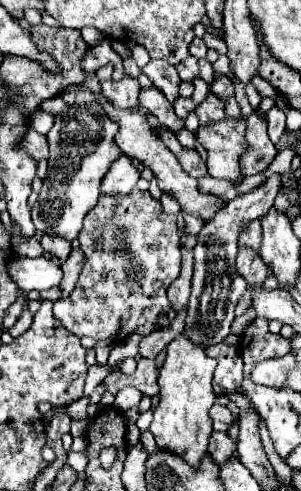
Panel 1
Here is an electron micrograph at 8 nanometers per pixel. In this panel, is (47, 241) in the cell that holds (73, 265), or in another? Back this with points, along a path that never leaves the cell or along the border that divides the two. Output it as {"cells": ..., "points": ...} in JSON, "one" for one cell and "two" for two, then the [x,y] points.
{"cells":"two","points":[[61,263],[64,263],[68,259],[68,256],[70,255],[71,249],[73,248],[73,244],[71,243],[71,241]]}

